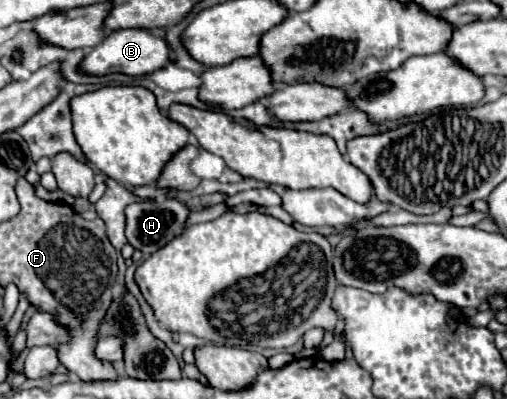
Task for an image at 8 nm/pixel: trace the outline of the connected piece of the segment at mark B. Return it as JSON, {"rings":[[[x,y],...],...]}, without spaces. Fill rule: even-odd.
{"rings":[[[117,30],[117,32],[111,32],[99,46],[95,46],[91,54],[85,56],[83,70],[99,76],[109,72],[141,76],[141,74],[151,74],[155,70],[161,70],[165,64],[169,64],[169,54],[171,54],[171,48],[163,36],[157,36],[147,30]]]}

